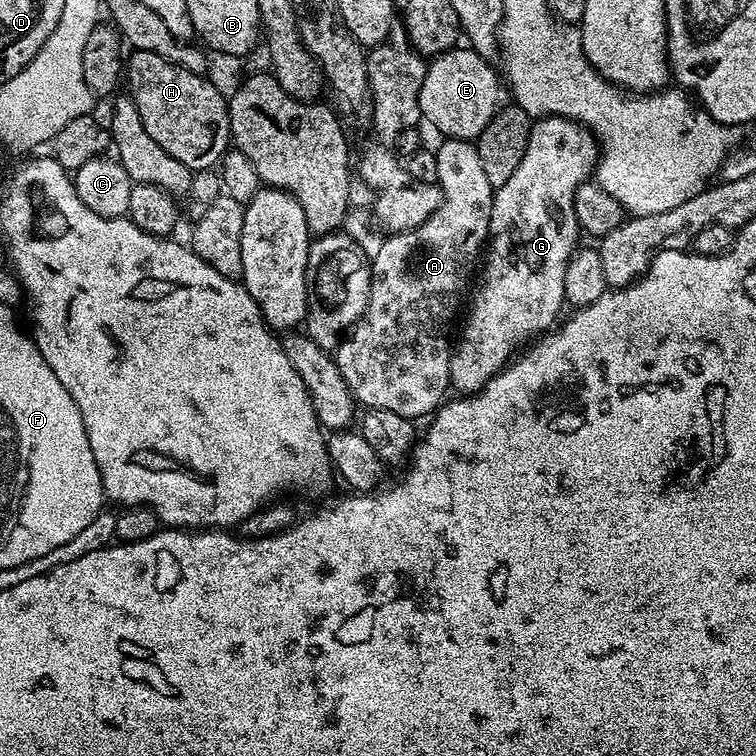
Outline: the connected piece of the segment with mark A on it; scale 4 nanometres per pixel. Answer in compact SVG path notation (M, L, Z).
M444 138L440 140L440 145L435 145L434 151L437 158L437 178L435 183L440 185L440 195L442 197L440 205L414 230L397 232L387 237L388 241L377 250L376 256L371 257L372 265L372 285L368 295L368 305L364 308L364 313L360 319L352 325L350 331L341 339L340 343L334 349L334 359L342 378L346 378L346 386L350 386L353 396L365 409L378 408L380 410L394 410L394 414L402 414L409 418L416 416L427 417L435 413L441 404L445 403L446 397L450 392L452 379L450 378L450 362L452 361L453 341L448 341L448 335L452 332L452 319L456 316L456 311L460 308L460 295L464 292L464 287L468 284L468 279L472 276L472 271L477 271L478 261L481 259L480 251L485 251L490 237L490 218L492 217L492 197L494 190L490 186L490 178L486 178L486 170L482 170L482 158L478 158L478 150L471 139L451 139Z

